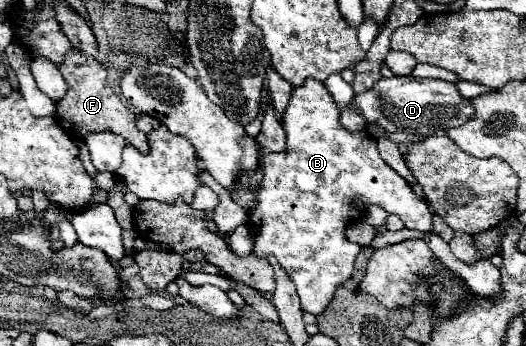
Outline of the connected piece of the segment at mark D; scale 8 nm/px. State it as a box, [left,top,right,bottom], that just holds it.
[353,76,473,136]

